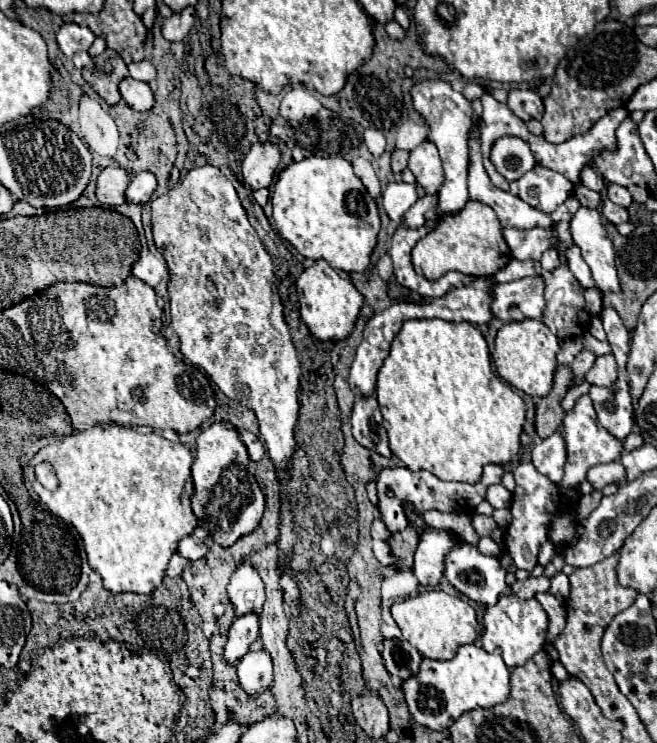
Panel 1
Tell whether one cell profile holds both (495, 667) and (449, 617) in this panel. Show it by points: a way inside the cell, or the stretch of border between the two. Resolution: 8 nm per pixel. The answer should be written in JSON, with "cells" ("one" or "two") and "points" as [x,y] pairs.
{"cells":"two","points":[[423,658],[430,658],[431,660],[442,661],[452,660],[455,657],[457,650],[461,646],[477,643]]}

